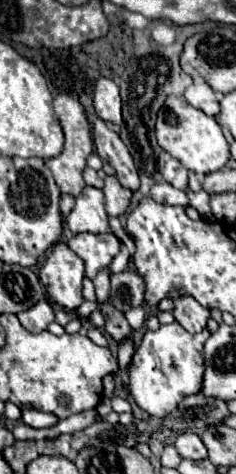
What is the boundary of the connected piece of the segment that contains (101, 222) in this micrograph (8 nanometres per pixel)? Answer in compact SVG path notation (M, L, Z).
M86 187L78 197L72 213L66 217L68 229L76 233L108 233L108 215L104 209L104 193L96 187Z

